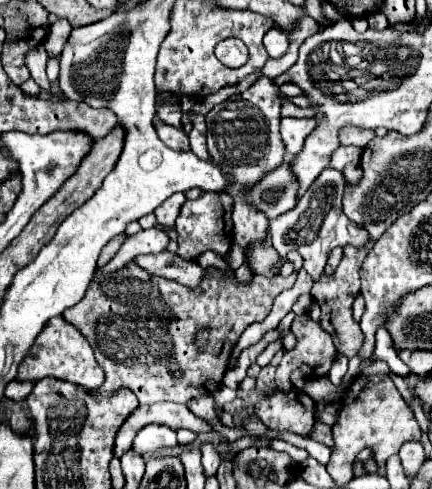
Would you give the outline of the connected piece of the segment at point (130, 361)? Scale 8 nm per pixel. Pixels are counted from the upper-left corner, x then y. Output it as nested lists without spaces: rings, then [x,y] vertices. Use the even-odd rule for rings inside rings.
[[[128,262],[122,270],[118,270],[116,276],[94,276],[90,282],[90,288],[86,296],[74,306],[68,308],[62,316],[66,322],[74,324],[90,342],[98,364],[106,372],[106,380],[100,390],[94,390],[92,394],[98,398],[106,398],[112,392],[116,392],[122,386],[128,386],[140,400],[140,404],[154,404],[162,401],[187,404],[202,394],[214,394],[222,382],[222,376],[226,372],[230,352],[234,344],[238,342],[240,334],[254,322],[262,322],[272,308],[274,298],[282,292],[294,286],[296,272],[290,276],[254,276],[246,288],[240,284],[234,284],[234,272],[230,272],[226,278],[222,278],[220,270],[208,268],[210,276],[202,280],[202,284],[194,290],[184,288],[180,284],[174,284],[172,280],[164,280],[158,276],[150,276],[142,268],[138,268],[134,262]],[[198,330],[210,332],[210,342],[206,348],[198,348],[194,344]]]

